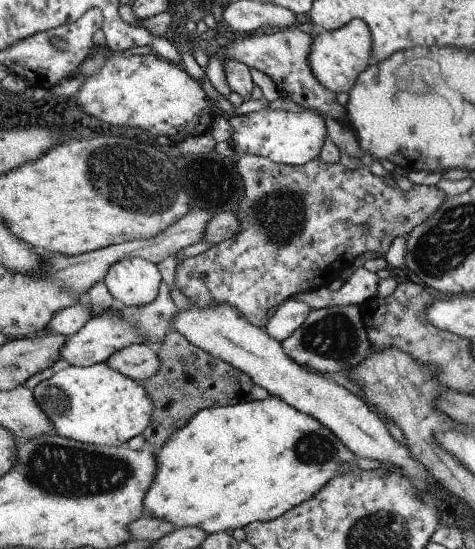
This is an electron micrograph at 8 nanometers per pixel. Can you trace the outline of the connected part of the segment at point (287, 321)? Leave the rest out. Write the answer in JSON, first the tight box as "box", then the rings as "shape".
{"box":[264,300,313,342],"shape":[[[290,300],[280,306],[264,326],[271,338],[279,342],[289,338],[304,322],[313,308],[305,302]]]}

